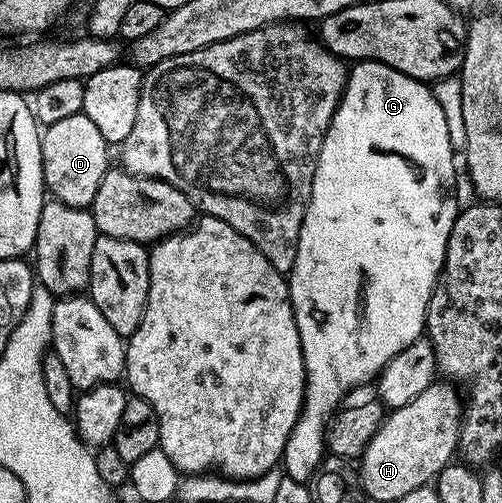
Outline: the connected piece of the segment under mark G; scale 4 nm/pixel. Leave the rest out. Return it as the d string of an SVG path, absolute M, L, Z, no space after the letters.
M376 60L358 61L349 68L346 90L342 92L342 99L328 125L328 133L318 154L310 202L306 205L304 221L300 225L298 234L296 261L288 272L290 304L294 310L296 329L300 333L300 345L304 353L306 396L302 401L302 411L298 414L296 425L288 437L288 445L282 454L280 467L285 478L295 479L301 483L312 479L314 471L322 464L327 454L326 425L335 411L343 406L342 398L353 387L362 387L369 379L370 382L377 380L379 373L388 365L388 361L392 361L392 357L396 357L396 353L408 349L412 341L423 338L430 294L434 292L438 274L442 271L442 262L446 256L446 242L452 233L454 218L460 210L460 202L458 203L457 197L454 196L454 155L456 155L456 149L450 143L448 121L444 121L444 109L440 109L433 90L425 82L406 76L386 64L377 63Z

